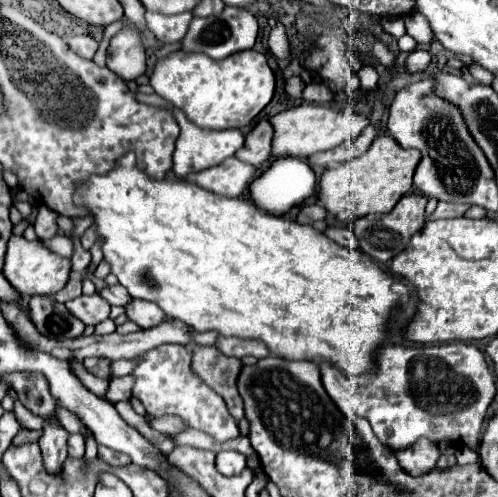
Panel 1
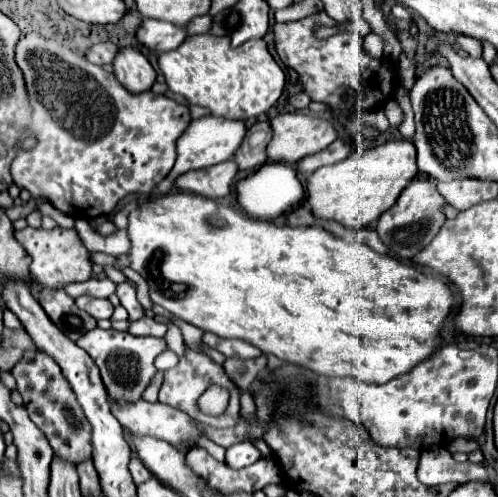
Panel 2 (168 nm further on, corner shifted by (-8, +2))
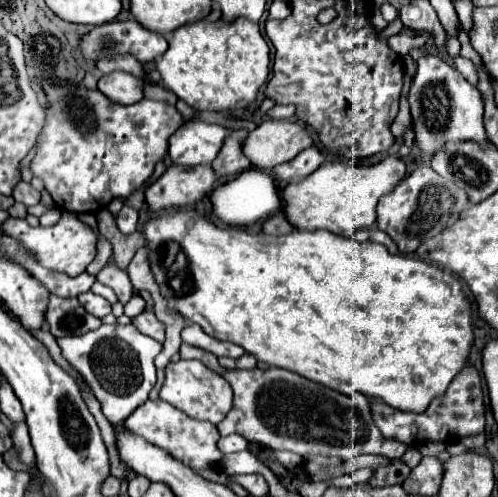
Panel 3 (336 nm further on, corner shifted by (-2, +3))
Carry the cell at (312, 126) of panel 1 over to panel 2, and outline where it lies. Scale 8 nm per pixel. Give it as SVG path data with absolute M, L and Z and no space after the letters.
M280 114L270 120L272 140L266 146L270 162L294 164L304 156L324 150L336 140L334 126L324 118L306 114Z

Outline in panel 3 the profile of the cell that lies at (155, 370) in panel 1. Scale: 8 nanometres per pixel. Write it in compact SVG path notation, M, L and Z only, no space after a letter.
M180 359L178 363L170 363L166 367L166 379L160 389L160 399L174 405L176 409L184 411L192 419L210 421L218 425L232 405L232 389L226 385L226 379L212 369L208 369L202 361L186 361Z

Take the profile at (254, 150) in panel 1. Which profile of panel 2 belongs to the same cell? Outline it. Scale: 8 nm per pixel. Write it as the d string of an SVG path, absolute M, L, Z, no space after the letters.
M256 122L248 128L244 142L234 154L234 160L240 170L254 170L266 162L266 146L272 138L272 128L268 122Z

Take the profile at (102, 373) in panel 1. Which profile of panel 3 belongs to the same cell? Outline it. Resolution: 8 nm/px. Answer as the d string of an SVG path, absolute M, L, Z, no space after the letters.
M118 323L116 325L100 325L98 329L88 331L86 335L62 337L62 339L58 339L58 345L62 349L64 359L82 373L86 383L90 383L92 393L96 395L96 399L102 405L102 413L112 423L122 423L136 407L140 407L148 399L148 393L156 383L154 357L162 351L162 343L158 343L152 337L142 335L138 329L134 329L134 325L118 325Z

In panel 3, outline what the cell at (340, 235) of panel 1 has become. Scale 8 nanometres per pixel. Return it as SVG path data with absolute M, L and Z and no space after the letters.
M370 227L370 229L362 229L362 231L356 231L354 233L354 239L356 241L374 241L374 243L382 243L390 253L398 253L398 249L396 249L396 245L394 245L394 241L386 235L386 233L382 233L378 227Z

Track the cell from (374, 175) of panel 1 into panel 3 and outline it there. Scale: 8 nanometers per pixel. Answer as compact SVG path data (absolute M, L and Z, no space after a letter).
M388 155L370 167L348 165L340 159L326 161L302 181L288 183L282 197L286 199L288 221L304 231L328 229L332 233L348 233L366 229L376 223L378 199L390 193L406 177L406 163L398 155Z

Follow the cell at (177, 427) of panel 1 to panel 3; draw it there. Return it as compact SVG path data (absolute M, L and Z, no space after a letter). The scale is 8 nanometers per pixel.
M182 343L182 359L198 359L206 367L220 373L234 391L234 405L218 431L222 437L238 433L250 443L262 443L272 449L284 449L298 455L330 455L342 459L356 459L364 453L378 453L386 457L402 457L406 445L384 439L370 415L370 401L366 397L366 413L348 395L330 387L314 383L298 373L270 367L270 369L238 369L226 371L220 367L216 355L206 353L194 345Z

